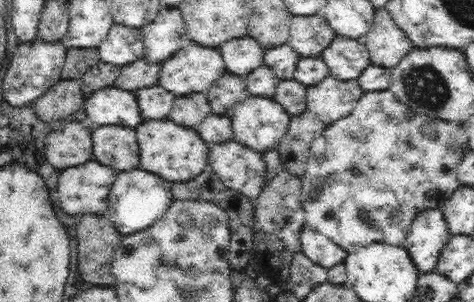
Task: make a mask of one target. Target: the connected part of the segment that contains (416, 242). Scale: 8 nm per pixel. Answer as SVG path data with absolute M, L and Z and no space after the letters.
M442 209L420 211L411 224L403 247L407 248L419 272L436 269L441 250L451 239Z

